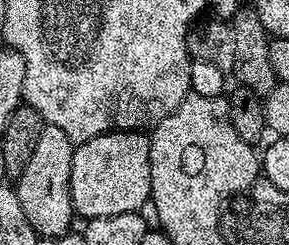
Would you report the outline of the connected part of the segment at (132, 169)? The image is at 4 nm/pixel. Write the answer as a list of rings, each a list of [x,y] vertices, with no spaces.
[[[112,130],[97,138],[89,138],[78,145],[73,154],[71,171],[71,197],[76,217],[84,221],[105,218],[113,214],[138,212],[139,207],[151,198],[151,141],[139,130]]]

